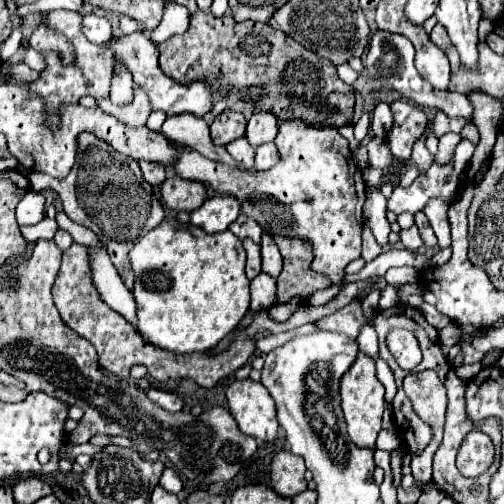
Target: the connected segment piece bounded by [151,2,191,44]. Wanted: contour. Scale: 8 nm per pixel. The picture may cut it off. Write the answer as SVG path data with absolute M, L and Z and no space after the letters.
M165 4L165 16L161 20L161 24L151 32L151 40L153 42L165 42L169 36L177 36L183 34L189 28L191 22L191 14L189 10L185 10L185 6L181 4Z

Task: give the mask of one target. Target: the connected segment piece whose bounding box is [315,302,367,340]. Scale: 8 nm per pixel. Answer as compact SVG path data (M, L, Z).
M351 302L347 306L343 306L341 310L337 310L331 316L325 316L321 320L317 320L317 328L319 330L329 330L329 332L337 332L337 334L345 334L349 338L357 338L359 328L367 322L367 318L363 316L363 311L359 308L359 302Z

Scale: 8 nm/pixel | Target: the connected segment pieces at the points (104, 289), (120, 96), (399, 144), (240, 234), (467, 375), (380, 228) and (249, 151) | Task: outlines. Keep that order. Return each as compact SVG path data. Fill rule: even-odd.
M89 248L89 256L91 256L91 262L93 262L93 282L95 282L101 298L113 310L117 310L121 316L125 316L129 322L135 322L133 296L131 296L129 288L123 284L115 266L111 264L109 254L105 250Z
M115 66L115 76L111 82L111 102L117 106L127 106L133 100L133 82L125 66Z
M395 100L391 112L393 124L387 132L387 146L395 158L411 158L413 144L425 132L425 112L405 100Z
M239 214L239 218L229 226L229 230L237 236L237 238L251 238L253 242L257 242L259 244L259 240L261 240L261 234L263 234L263 230L261 230L261 226L253 220L253 218L249 218L249 216L245 216L245 214Z
M479 363L470 364L470 365L461 365L455 372L463 378L463 380L470 381L470 379L474 378L481 370L483 369L483 365Z
M369 188L367 192L367 200L365 200L365 206L363 206L363 218L365 218L365 224L369 226L371 234L375 236L375 240L385 246L387 244L387 236L389 236L389 222L387 222L387 208L385 208L385 202L387 198L383 196L383 192L379 188Z
M239 138L235 142L231 142L229 146L225 146L227 152L235 158L237 164L241 164L245 170L253 168L253 158L255 158L255 150L253 146L249 146L247 138Z

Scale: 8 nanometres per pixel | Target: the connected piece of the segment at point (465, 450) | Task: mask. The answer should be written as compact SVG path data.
M473 428L461 442L457 454L457 468L463 476L475 478L483 474L495 460L495 446L487 434Z

